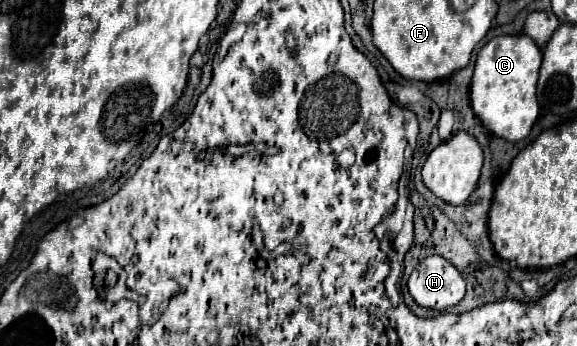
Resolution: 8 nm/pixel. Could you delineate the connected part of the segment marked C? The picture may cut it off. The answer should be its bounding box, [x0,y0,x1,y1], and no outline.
[470,35,542,141]

